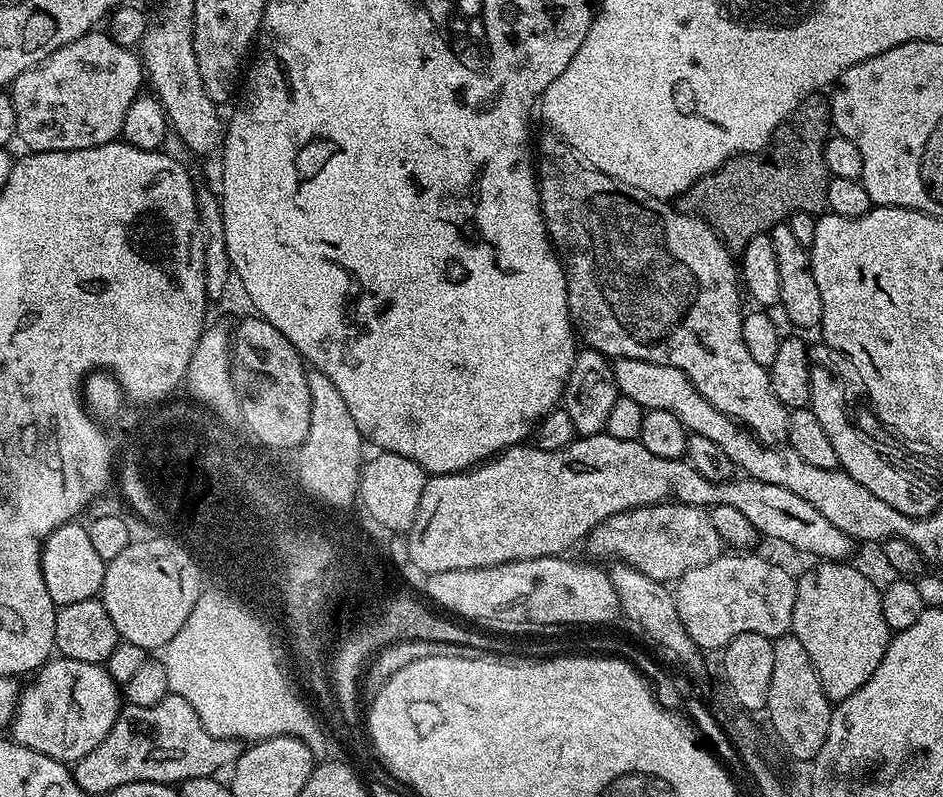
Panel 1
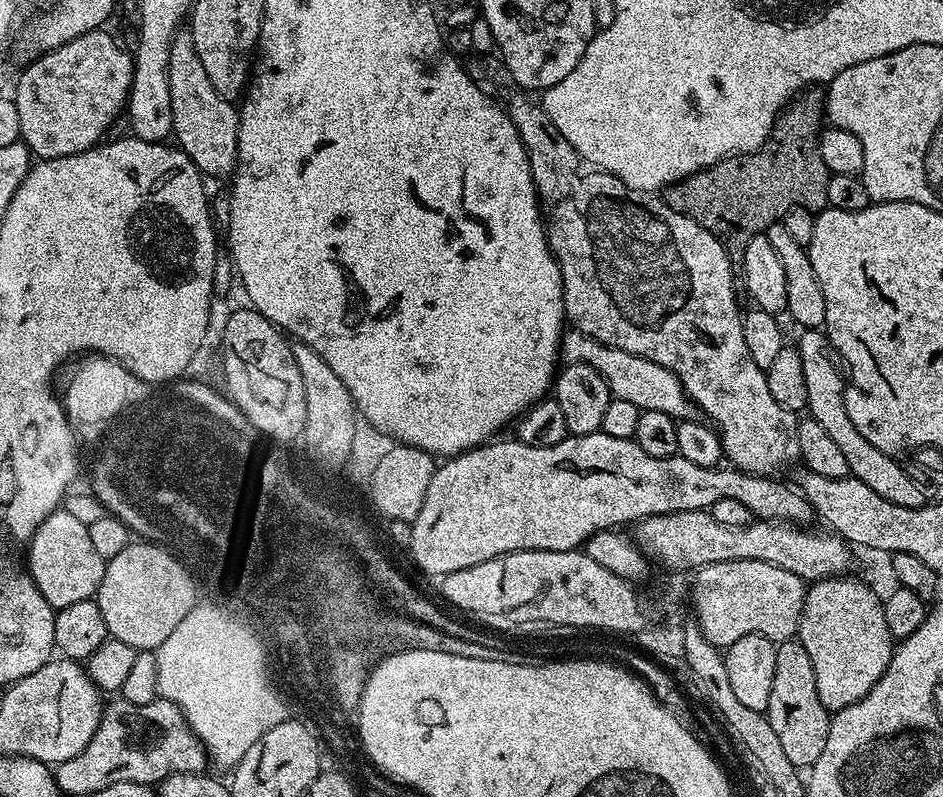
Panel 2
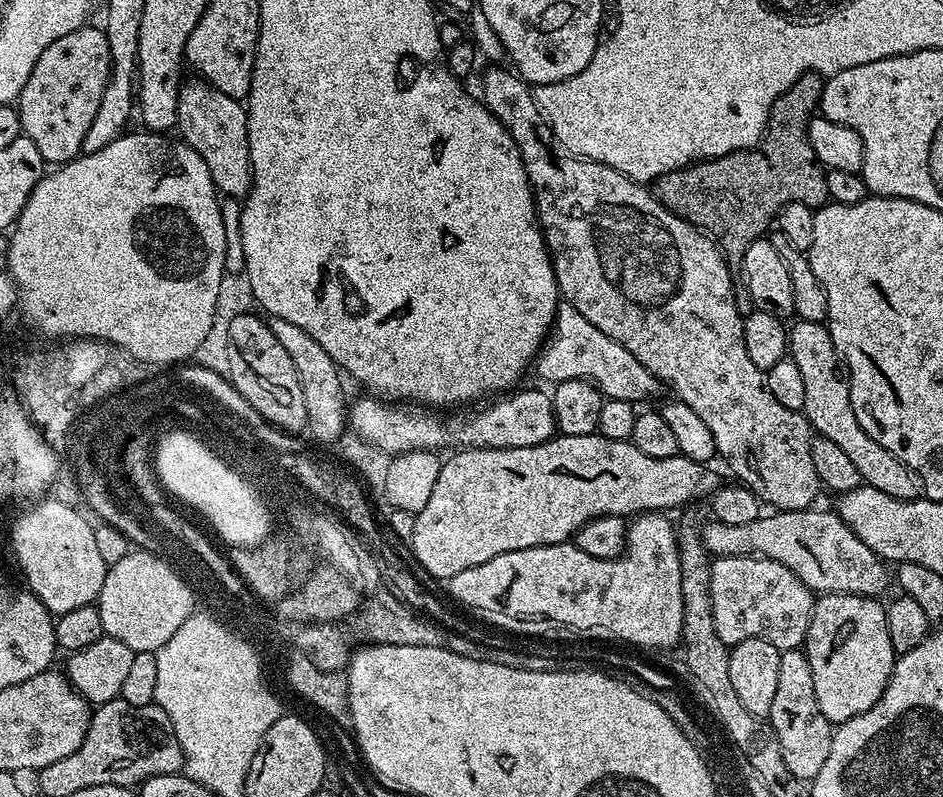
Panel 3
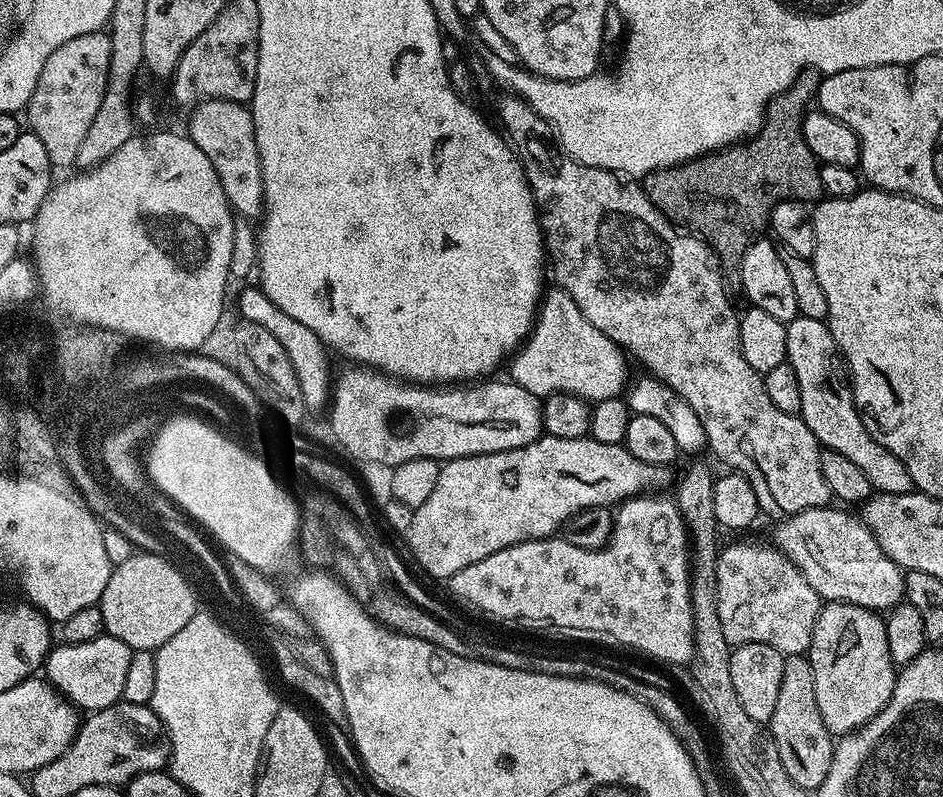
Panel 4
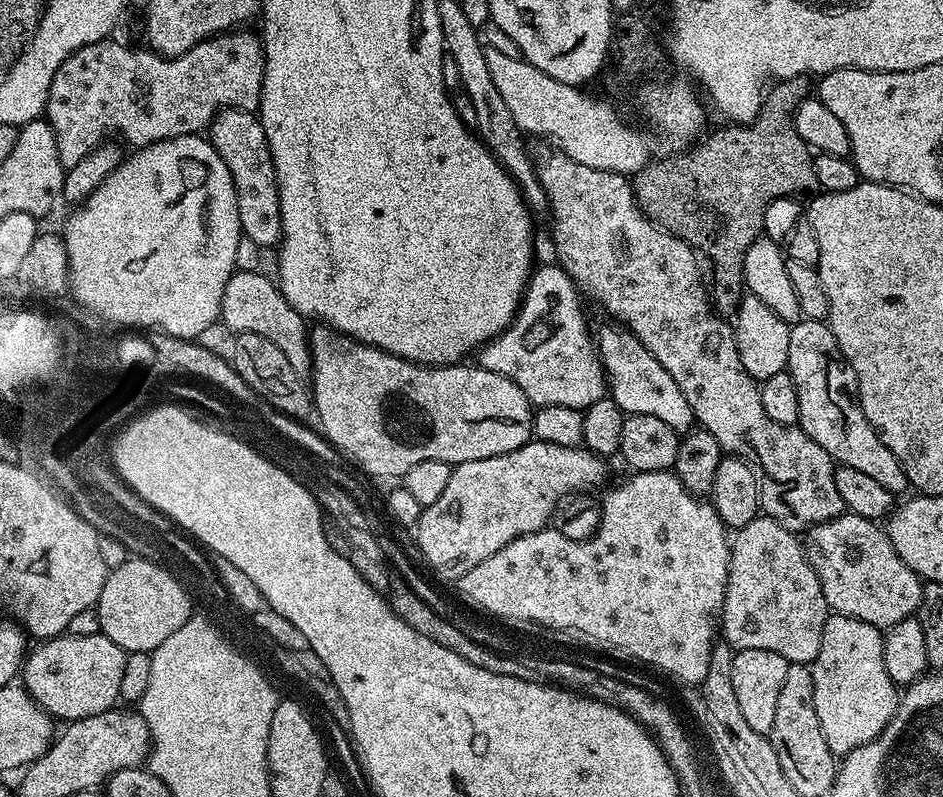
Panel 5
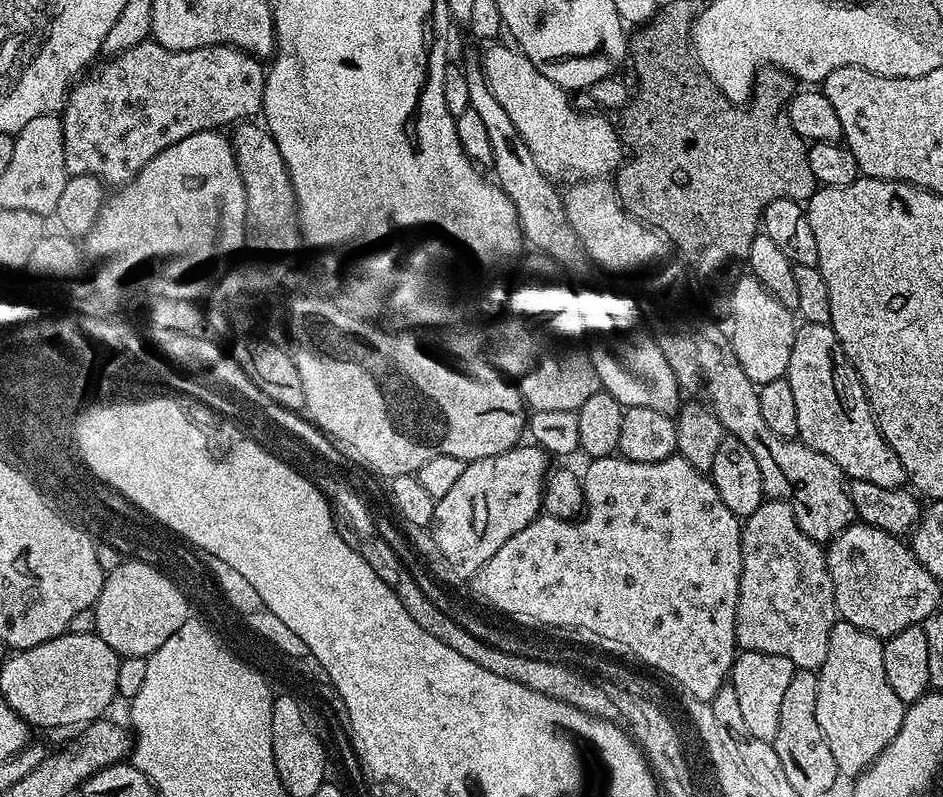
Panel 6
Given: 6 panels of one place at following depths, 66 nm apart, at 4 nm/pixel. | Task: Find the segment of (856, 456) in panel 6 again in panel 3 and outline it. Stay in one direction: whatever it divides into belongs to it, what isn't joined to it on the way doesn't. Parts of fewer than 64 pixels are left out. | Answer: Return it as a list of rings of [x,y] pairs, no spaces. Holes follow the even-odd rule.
[[[797,319],[790,328],[787,355],[798,365],[798,371],[802,374],[802,383],[806,389],[803,413],[812,425],[813,433],[835,442],[848,455],[850,462],[858,466],[858,474],[863,483],[882,490],[882,494],[890,494],[890,498],[921,499],[926,492],[926,481],[912,468],[894,458],[894,454],[890,454],[886,446],[878,446],[878,442],[874,442],[874,438],[870,438],[870,434],[866,434],[866,430],[858,426],[858,418],[854,418],[850,402],[852,386],[840,353],[834,346],[834,338],[830,338],[827,323]]]

